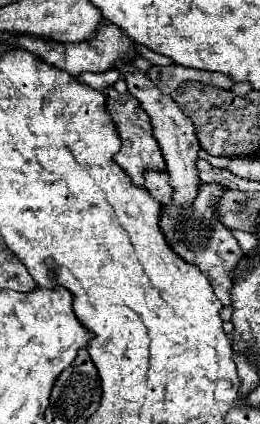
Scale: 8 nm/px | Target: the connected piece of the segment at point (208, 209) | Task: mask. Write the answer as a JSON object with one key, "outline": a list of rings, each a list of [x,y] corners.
{"outline":[[[148,169],[144,173],[144,179],[146,179],[148,193],[162,207],[162,211],[160,211],[160,229],[162,229],[170,249],[178,257],[182,257],[186,263],[196,265],[208,277],[208,281],[214,287],[214,293],[220,299],[220,303],[230,305],[230,289],[232,289],[230,271],[234,269],[234,263],[238,263],[238,259],[242,259],[244,253],[238,247],[232,231],[216,215],[218,201],[224,195],[224,191],[228,191],[228,187],[222,185],[222,183],[202,183],[202,185],[198,185],[198,195],[196,195],[192,207],[176,207],[176,205],[170,203],[174,189],[170,185],[168,171]]]}

